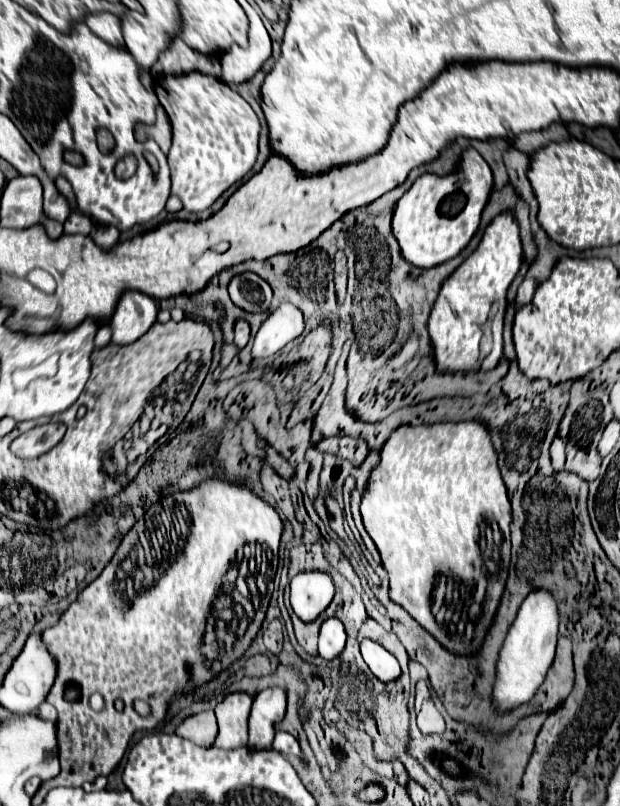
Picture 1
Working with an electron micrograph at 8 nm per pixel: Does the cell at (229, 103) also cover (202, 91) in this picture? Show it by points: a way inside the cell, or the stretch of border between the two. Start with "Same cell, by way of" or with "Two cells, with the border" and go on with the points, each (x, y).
Same cell, by way of (203, 94)

